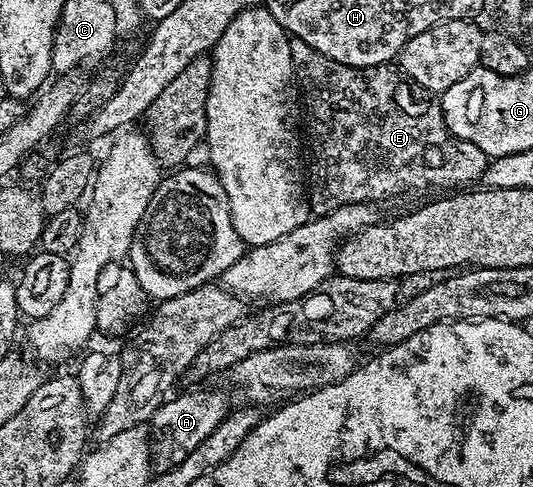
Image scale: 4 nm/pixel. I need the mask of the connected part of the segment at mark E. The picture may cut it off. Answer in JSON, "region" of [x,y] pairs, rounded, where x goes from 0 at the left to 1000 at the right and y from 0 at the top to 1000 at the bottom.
{"region":[[[552,80],[544,92],[548,129],[565,138],[565,172],[582,181],[582,193],[570,199],[570,224],[576,234],[582,230],[578,402],[583,439],[619,437],[642,421],[711,417],[760,388],[792,388],[797,380],[874,384],[889,376],[880,372],[895,363],[899,370],[910,357],[916,324],[889,298],[874,298],[857,329],[837,329],[822,343],[797,333],[794,292],[824,298],[839,287],[831,224],[822,211],[773,220],[767,234],[747,224],[760,177],[737,166],[741,156],[730,146],[730,133],[670,142],[600,113],[600,105],[568,84]]]}

